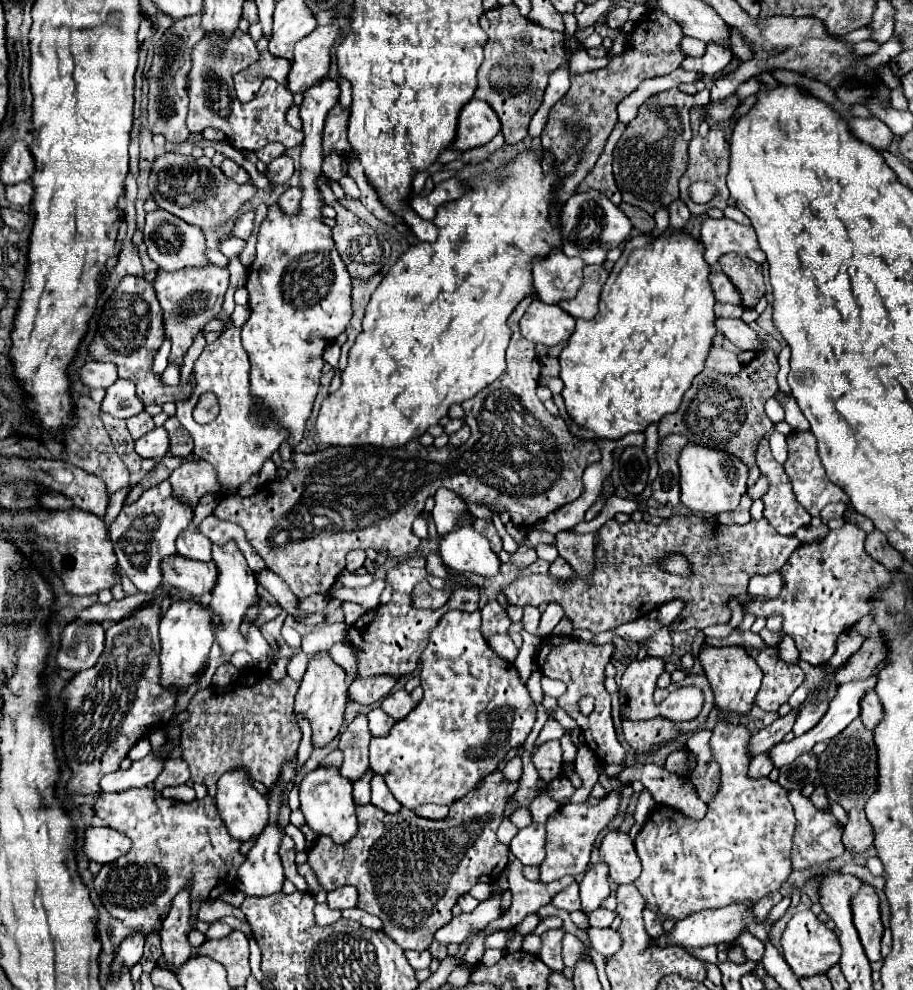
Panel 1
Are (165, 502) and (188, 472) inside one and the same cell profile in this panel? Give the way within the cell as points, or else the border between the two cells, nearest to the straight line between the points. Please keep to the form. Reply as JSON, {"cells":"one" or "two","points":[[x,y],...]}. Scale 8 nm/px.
{"cells":"two","points":[[168,480],[170,481],[172,487],[172,494],[175,496],[175,499],[178,499],[181,503],[186,503],[193,510]]}

